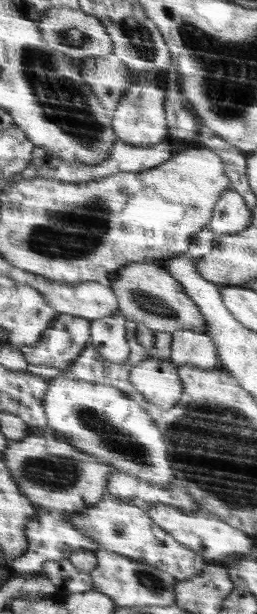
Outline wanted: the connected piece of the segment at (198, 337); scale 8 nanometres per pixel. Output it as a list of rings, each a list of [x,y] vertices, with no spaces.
[[[197,330],[174,333],[172,360],[178,365],[193,365],[206,370],[215,370],[222,363],[215,340],[208,333]]]

